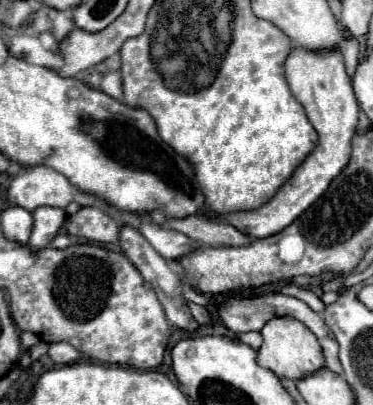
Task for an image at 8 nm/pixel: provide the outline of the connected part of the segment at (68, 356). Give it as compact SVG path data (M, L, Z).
M49 343L47 355L51 357L53 363L61 363L61 365L75 363L75 361L81 359L81 353L69 343Z

